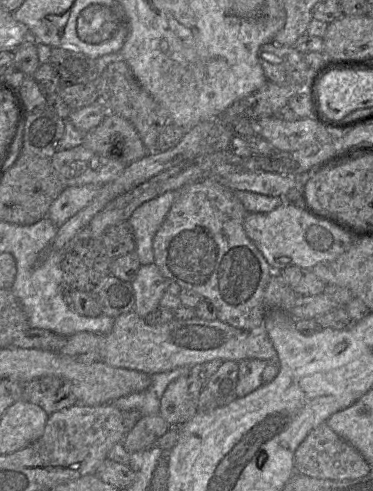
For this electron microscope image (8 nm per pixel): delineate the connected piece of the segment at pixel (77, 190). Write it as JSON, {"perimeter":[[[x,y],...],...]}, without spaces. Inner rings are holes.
{"perimeter":[[[97,185],[66,187],[51,205],[47,217],[57,227],[61,227],[95,198],[100,187]]]}

